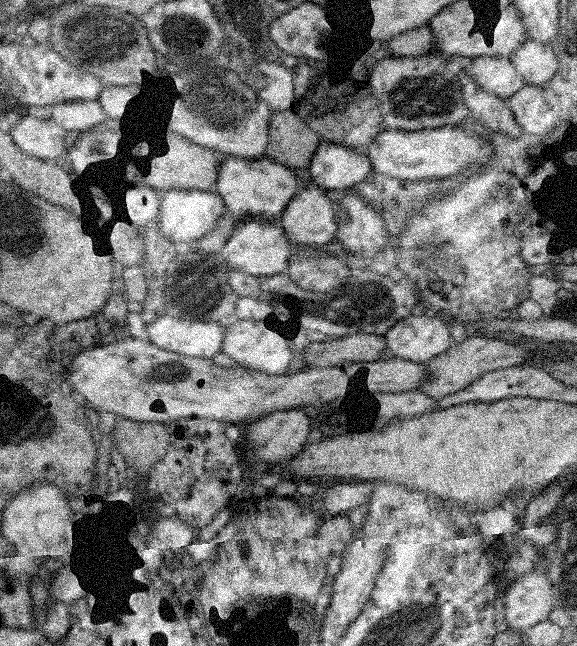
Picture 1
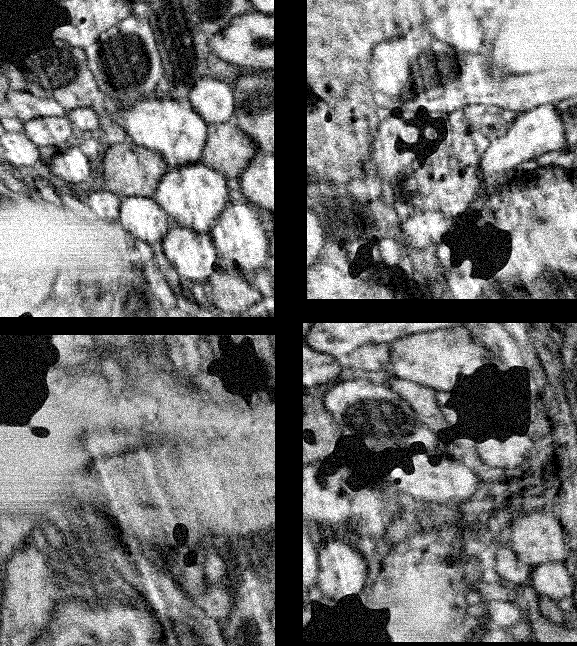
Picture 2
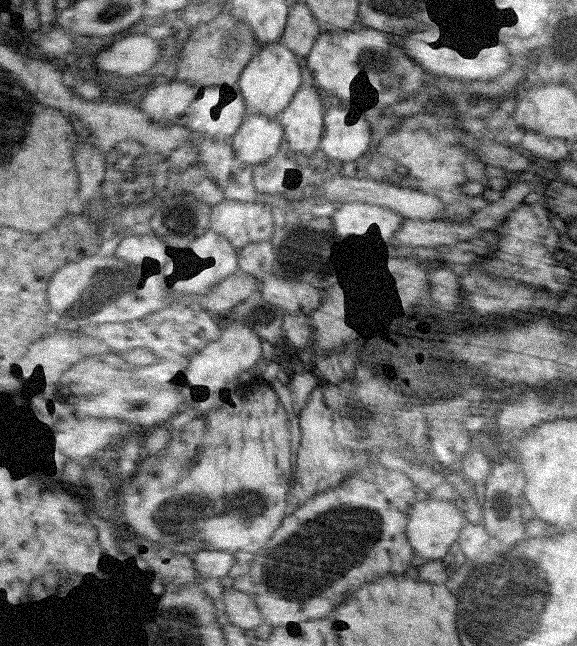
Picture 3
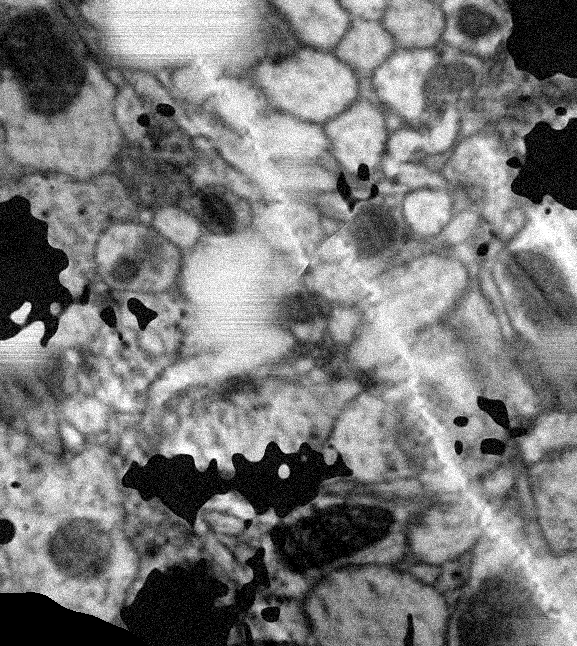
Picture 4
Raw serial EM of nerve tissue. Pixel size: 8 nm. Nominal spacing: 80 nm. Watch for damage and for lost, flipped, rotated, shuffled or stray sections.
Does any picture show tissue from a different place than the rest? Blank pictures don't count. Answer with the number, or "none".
none

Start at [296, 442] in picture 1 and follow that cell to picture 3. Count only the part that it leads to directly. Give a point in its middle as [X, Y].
[241, 346]

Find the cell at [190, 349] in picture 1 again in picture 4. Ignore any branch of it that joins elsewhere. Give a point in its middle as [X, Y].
[173, 222]

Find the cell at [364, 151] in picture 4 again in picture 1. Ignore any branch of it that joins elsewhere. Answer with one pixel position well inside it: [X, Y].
[310, 220]

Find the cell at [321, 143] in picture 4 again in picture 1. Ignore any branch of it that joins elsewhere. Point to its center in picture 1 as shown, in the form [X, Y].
[257, 248]

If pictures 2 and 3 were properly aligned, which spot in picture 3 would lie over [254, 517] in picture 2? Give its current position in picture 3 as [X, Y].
[539, 377]

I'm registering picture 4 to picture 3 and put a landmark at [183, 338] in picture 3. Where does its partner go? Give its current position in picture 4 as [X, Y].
[189, 332]

